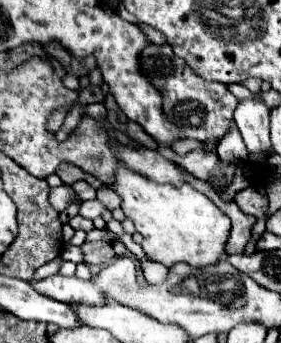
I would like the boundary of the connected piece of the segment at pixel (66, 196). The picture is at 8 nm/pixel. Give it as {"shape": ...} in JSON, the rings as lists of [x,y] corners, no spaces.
{"shape":[[[61,185],[61,187],[51,189],[49,201],[51,201],[51,205],[53,205],[57,211],[63,211],[63,209],[69,207],[71,203],[77,203],[77,205],[81,203],[81,199],[75,195],[75,191],[73,191],[71,187],[67,187],[67,185]]]}

